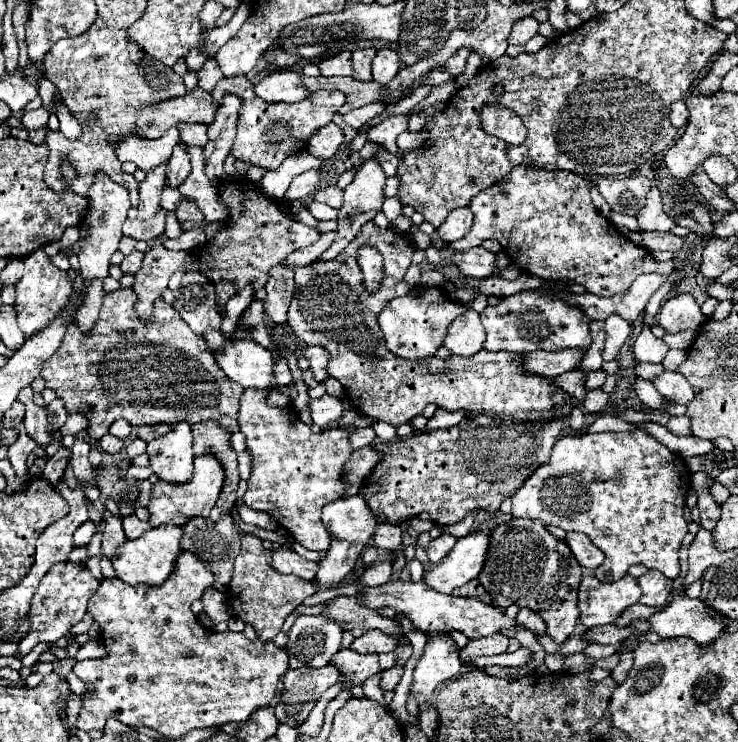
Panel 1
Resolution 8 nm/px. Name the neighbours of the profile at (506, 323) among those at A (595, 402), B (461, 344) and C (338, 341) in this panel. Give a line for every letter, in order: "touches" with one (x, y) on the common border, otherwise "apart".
A: apart
B: touches (483, 329)
C: touches (500, 350)

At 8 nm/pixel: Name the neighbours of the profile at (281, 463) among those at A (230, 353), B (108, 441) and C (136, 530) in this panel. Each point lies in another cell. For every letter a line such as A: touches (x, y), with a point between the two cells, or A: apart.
A: touches (257, 389)
B: apart
C: apart

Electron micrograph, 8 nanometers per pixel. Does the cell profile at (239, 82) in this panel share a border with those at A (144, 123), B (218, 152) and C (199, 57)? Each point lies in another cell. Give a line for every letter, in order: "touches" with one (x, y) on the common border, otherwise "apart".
A: touches (213, 99)
B: touches (230, 94)
C: apart

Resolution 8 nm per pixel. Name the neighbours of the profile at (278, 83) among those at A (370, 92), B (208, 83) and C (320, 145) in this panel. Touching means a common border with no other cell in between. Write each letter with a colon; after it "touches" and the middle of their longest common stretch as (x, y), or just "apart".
A: touches (303, 84)
B: apart
C: apart

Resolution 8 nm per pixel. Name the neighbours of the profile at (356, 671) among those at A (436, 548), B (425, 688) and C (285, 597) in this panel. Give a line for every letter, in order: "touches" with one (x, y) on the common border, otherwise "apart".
A: apart
B: apart
C: apart

